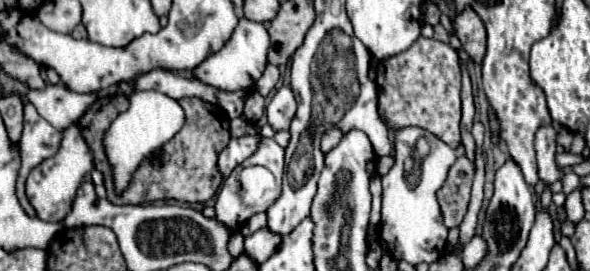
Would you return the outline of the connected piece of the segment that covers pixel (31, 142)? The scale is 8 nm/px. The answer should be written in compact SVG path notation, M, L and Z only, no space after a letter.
M26 102L24 106L24 132L18 144L18 152L20 152L20 172L18 172L18 182L16 182L16 196L24 208L24 212L28 216L36 216L36 211L28 202L25 193L25 183L28 172L38 166L42 160L50 158L56 150L58 144L62 140L62 132L56 130L54 126L50 126L50 122L46 122L36 108Z

